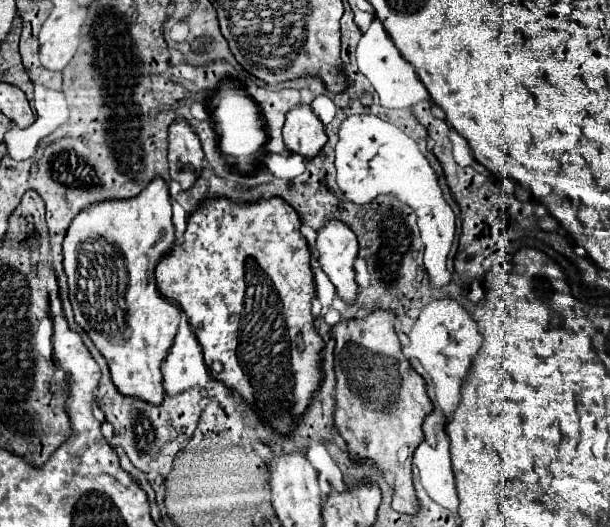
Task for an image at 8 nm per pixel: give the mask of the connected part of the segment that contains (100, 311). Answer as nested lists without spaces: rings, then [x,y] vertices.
[[[155,176],[147,186],[145,190],[141,190],[137,196],[133,198],[123,198],[123,200],[101,200],[101,202],[95,202],[95,204],[89,204],[87,208],[83,208],[71,222],[71,226],[67,228],[67,234],[65,234],[65,240],[63,240],[63,268],[65,268],[65,274],[67,274],[67,280],[69,280],[69,300],[71,300],[71,306],[73,306],[73,312],[75,312],[75,322],[87,332],[87,336],[93,340],[93,344],[97,346],[97,350],[103,354],[103,358],[107,360],[109,364],[109,370],[111,370],[111,378],[115,382],[115,386],[119,388],[121,394],[129,394],[129,396],[141,396],[143,400],[149,400],[153,404],[161,404],[163,400],[163,376],[161,376],[161,360],[165,358],[165,352],[169,350],[169,344],[173,342],[173,336],[177,334],[177,324],[179,324],[179,308],[177,304],[173,304],[173,300],[165,300],[165,296],[161,296],[159,288],[157,288],[157,282],[155,282],[155,266],[157,262],[161,260],[163,254],[167,254],[171,250],[175,242],[175,228],[173,228],[173,222],[171,222],[171,202],[169,202],[169,186],[165,184],[165,180],[161,176]]]

